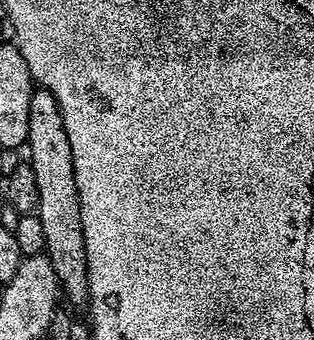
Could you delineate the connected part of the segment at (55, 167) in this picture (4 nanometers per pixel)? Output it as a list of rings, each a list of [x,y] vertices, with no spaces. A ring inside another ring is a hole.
[[[44,89],[34,90],[31,97],[31,118],[27,129],[29,130],[27,161],[35,169],[35,182],[39,184],[39,205],[35,213],[39,221],[43,221],[43,237],[45,238],[43,253],[55,269],[55,277],[59,277],[62,296],[74,308],[84,308],[89,301],[89,286],[87,285],[87,245],[83,241],[83,213],[79,209],[79,189],[75,185],[71,141],[67,141],[67,129],[63,125],[63,113],[59,109],[59,101],[51,92]]]

